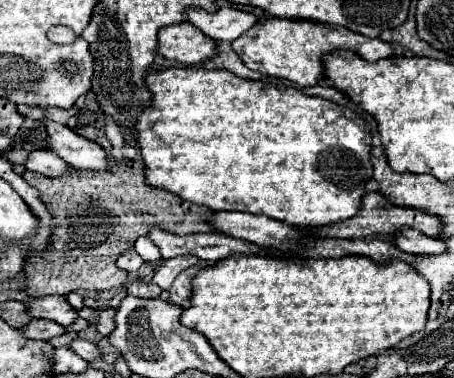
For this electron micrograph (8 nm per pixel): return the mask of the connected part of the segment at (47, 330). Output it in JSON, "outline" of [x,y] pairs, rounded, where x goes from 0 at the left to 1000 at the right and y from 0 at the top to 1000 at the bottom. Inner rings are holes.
{"outline":[[[68,844],[59,860],[46,865],[46,881],[51,892],[64,892],[64,897],[112,897],[112,892],[126,892],[126,886],[139,886],[143,870],[134,860],[126,860],[121,849],[99,849],[99,844]]]}

